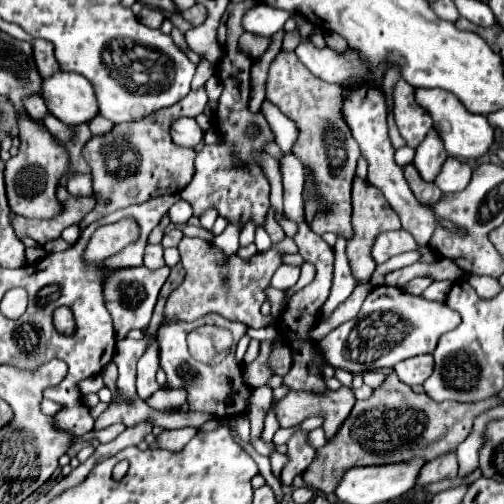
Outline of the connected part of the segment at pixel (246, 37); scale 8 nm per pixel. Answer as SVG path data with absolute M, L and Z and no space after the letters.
M242 34L240 36L240 50L246 52L252 60L256 60L258 56L264 54L264 50L268 48L270 38L262 38L262 36L254 36L254 34Z

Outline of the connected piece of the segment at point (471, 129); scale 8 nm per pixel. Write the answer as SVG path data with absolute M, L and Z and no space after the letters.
M416 88L416 102L430 114L434 128L438 130L444 150L454 156L454 158L480 158L484 156L492 142L494 142L494 130L488 124L486 116L482 114L472 114L464 108L464 104L450 92L446 90L426 90L426 88Z

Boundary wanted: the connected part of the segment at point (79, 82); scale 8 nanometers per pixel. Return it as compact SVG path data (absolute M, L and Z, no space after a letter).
M58 70L42 80L42 100L64 124L90 122L98 114L94 88L82 74Z

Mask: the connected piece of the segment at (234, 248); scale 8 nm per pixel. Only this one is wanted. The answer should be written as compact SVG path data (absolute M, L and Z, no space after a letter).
M228 224L226 230L212 240L212 244L220 252L224 252L226 258L228 256L236 256L236 252L238 252L238 236L240 236L240 230L234 228L234 224Z

